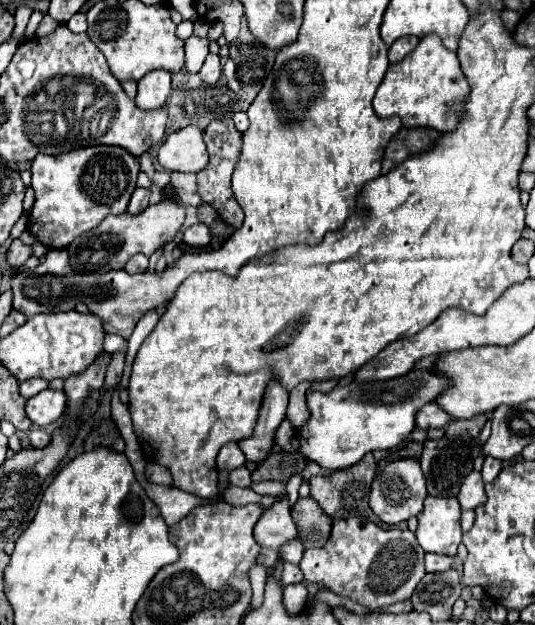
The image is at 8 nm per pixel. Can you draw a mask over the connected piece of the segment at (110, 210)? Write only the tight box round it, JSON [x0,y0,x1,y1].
[27,147,139,249]

